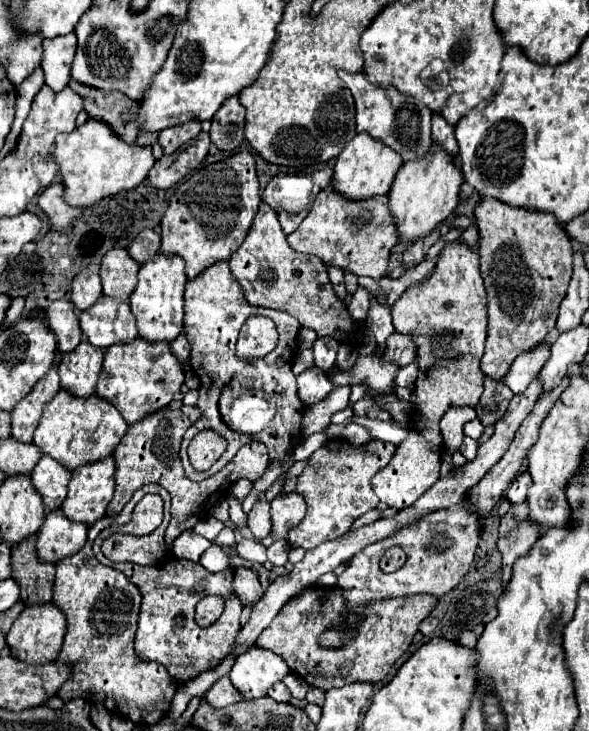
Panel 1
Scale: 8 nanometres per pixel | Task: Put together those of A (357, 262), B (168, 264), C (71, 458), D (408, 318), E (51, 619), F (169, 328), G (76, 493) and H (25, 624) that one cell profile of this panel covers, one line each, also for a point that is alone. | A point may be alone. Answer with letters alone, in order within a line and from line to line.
A
B F
C
D
E H
G

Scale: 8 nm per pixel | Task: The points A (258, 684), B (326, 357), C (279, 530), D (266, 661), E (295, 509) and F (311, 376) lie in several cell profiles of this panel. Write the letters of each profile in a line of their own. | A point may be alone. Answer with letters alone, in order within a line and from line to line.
A D
B
C E
F

